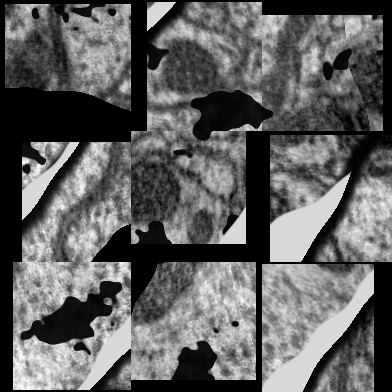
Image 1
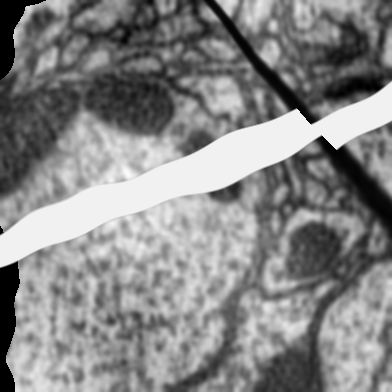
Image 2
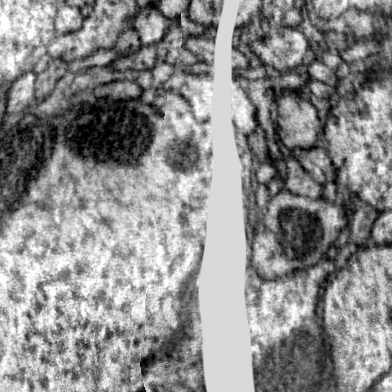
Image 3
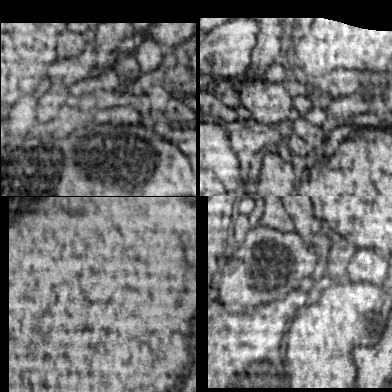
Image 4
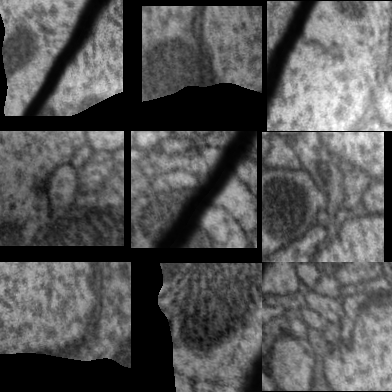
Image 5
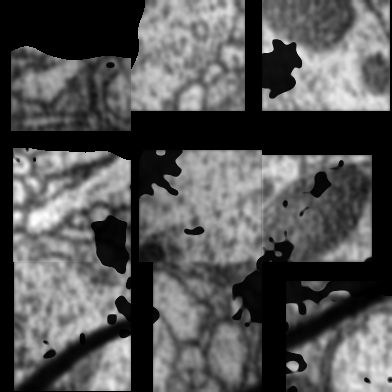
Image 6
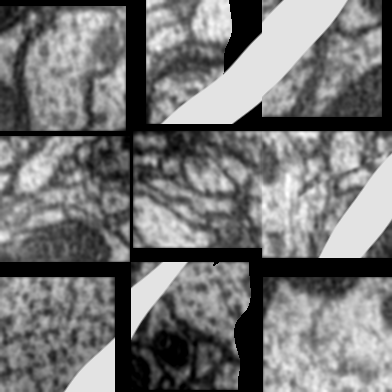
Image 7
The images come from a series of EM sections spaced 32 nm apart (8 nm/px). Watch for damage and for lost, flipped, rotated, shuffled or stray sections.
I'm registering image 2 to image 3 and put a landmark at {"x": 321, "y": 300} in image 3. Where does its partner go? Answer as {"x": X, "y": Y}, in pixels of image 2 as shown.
{"x": 318, "y": 317}

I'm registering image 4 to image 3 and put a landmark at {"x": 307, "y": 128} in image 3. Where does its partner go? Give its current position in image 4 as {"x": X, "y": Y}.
{"x": 281, "y": 183}

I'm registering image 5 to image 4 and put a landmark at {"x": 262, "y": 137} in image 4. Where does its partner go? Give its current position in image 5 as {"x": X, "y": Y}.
{"x": 269, "y": 310}

